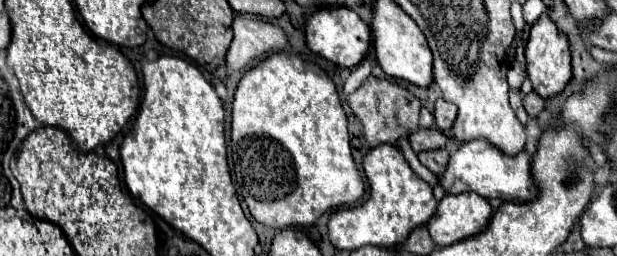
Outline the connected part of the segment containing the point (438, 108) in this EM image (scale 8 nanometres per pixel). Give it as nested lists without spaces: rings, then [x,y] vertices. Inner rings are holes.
[[[442,97],[434,103],[434,121],[436,121],[436,129],[440,129],[442,133],[450,131],[454,125],[454,119],[458,115],[458,107],[454,103],[444,101]]]

